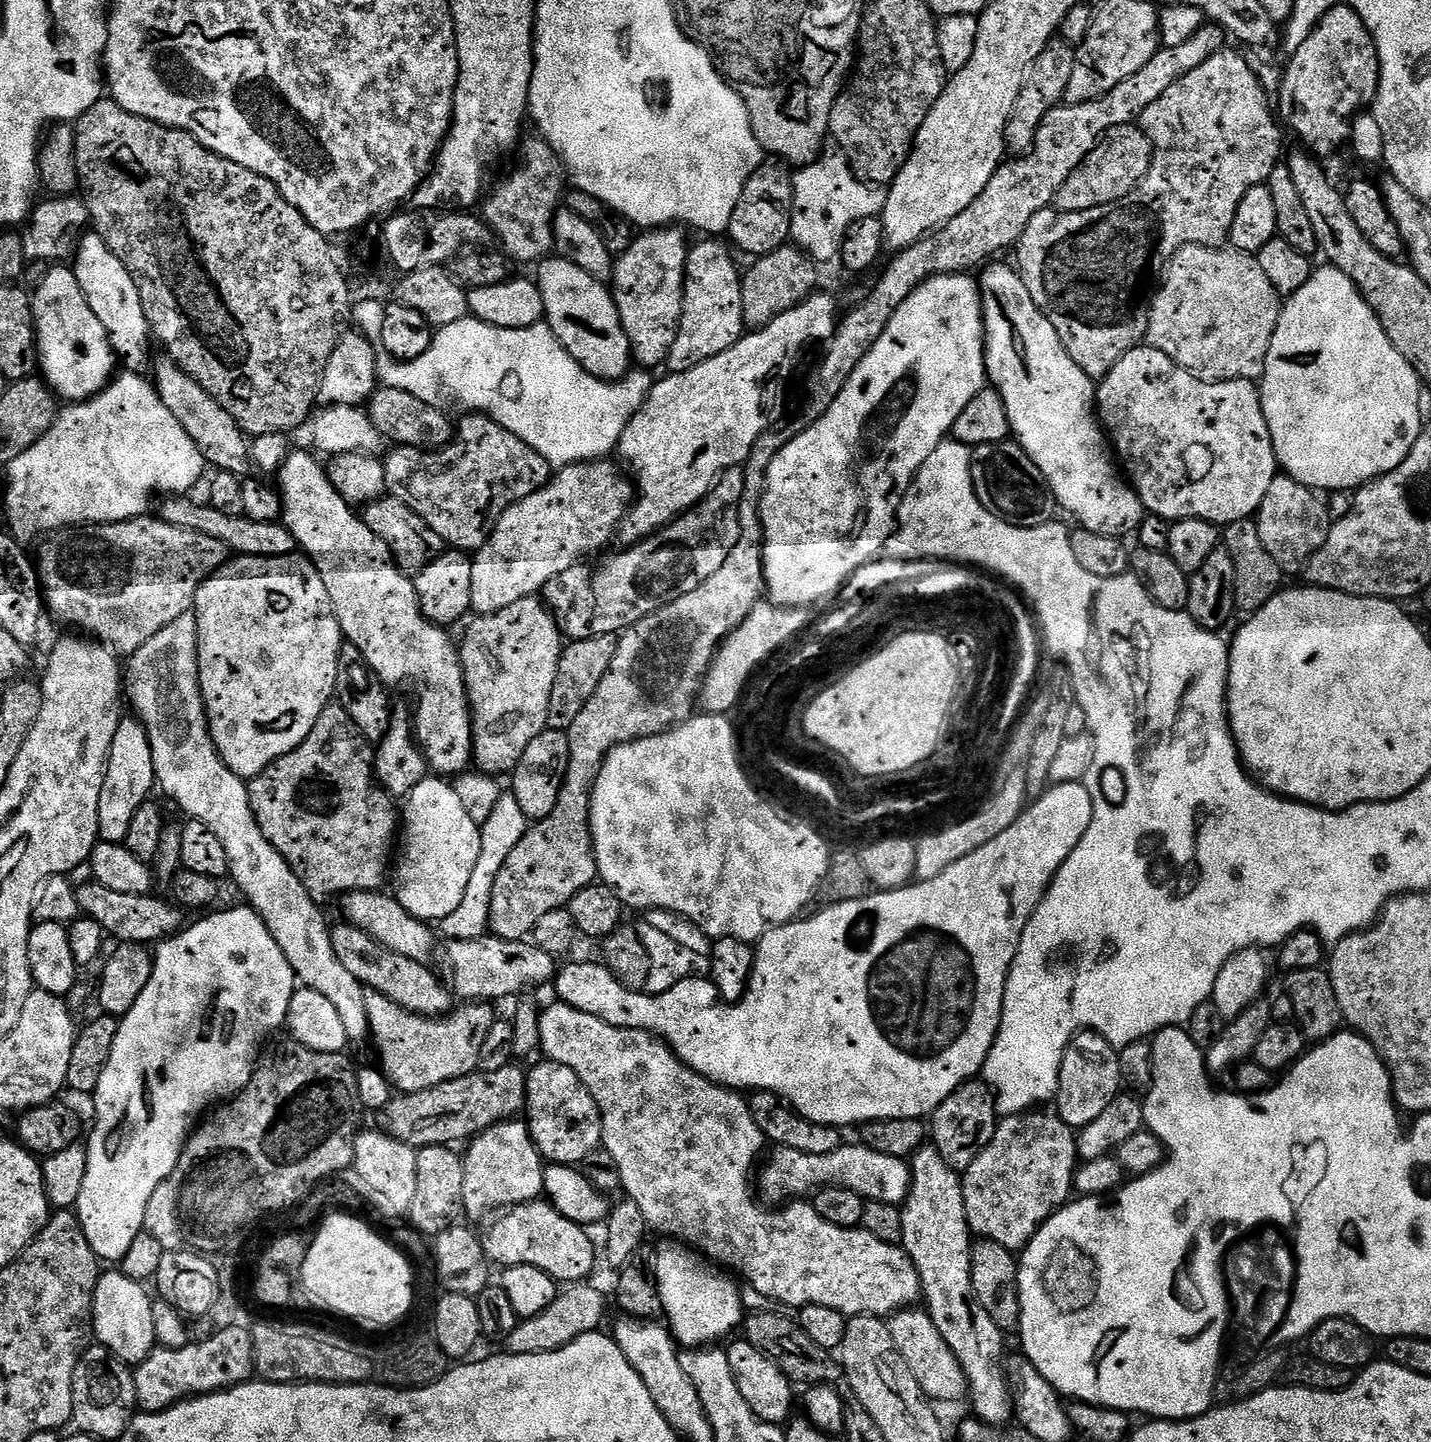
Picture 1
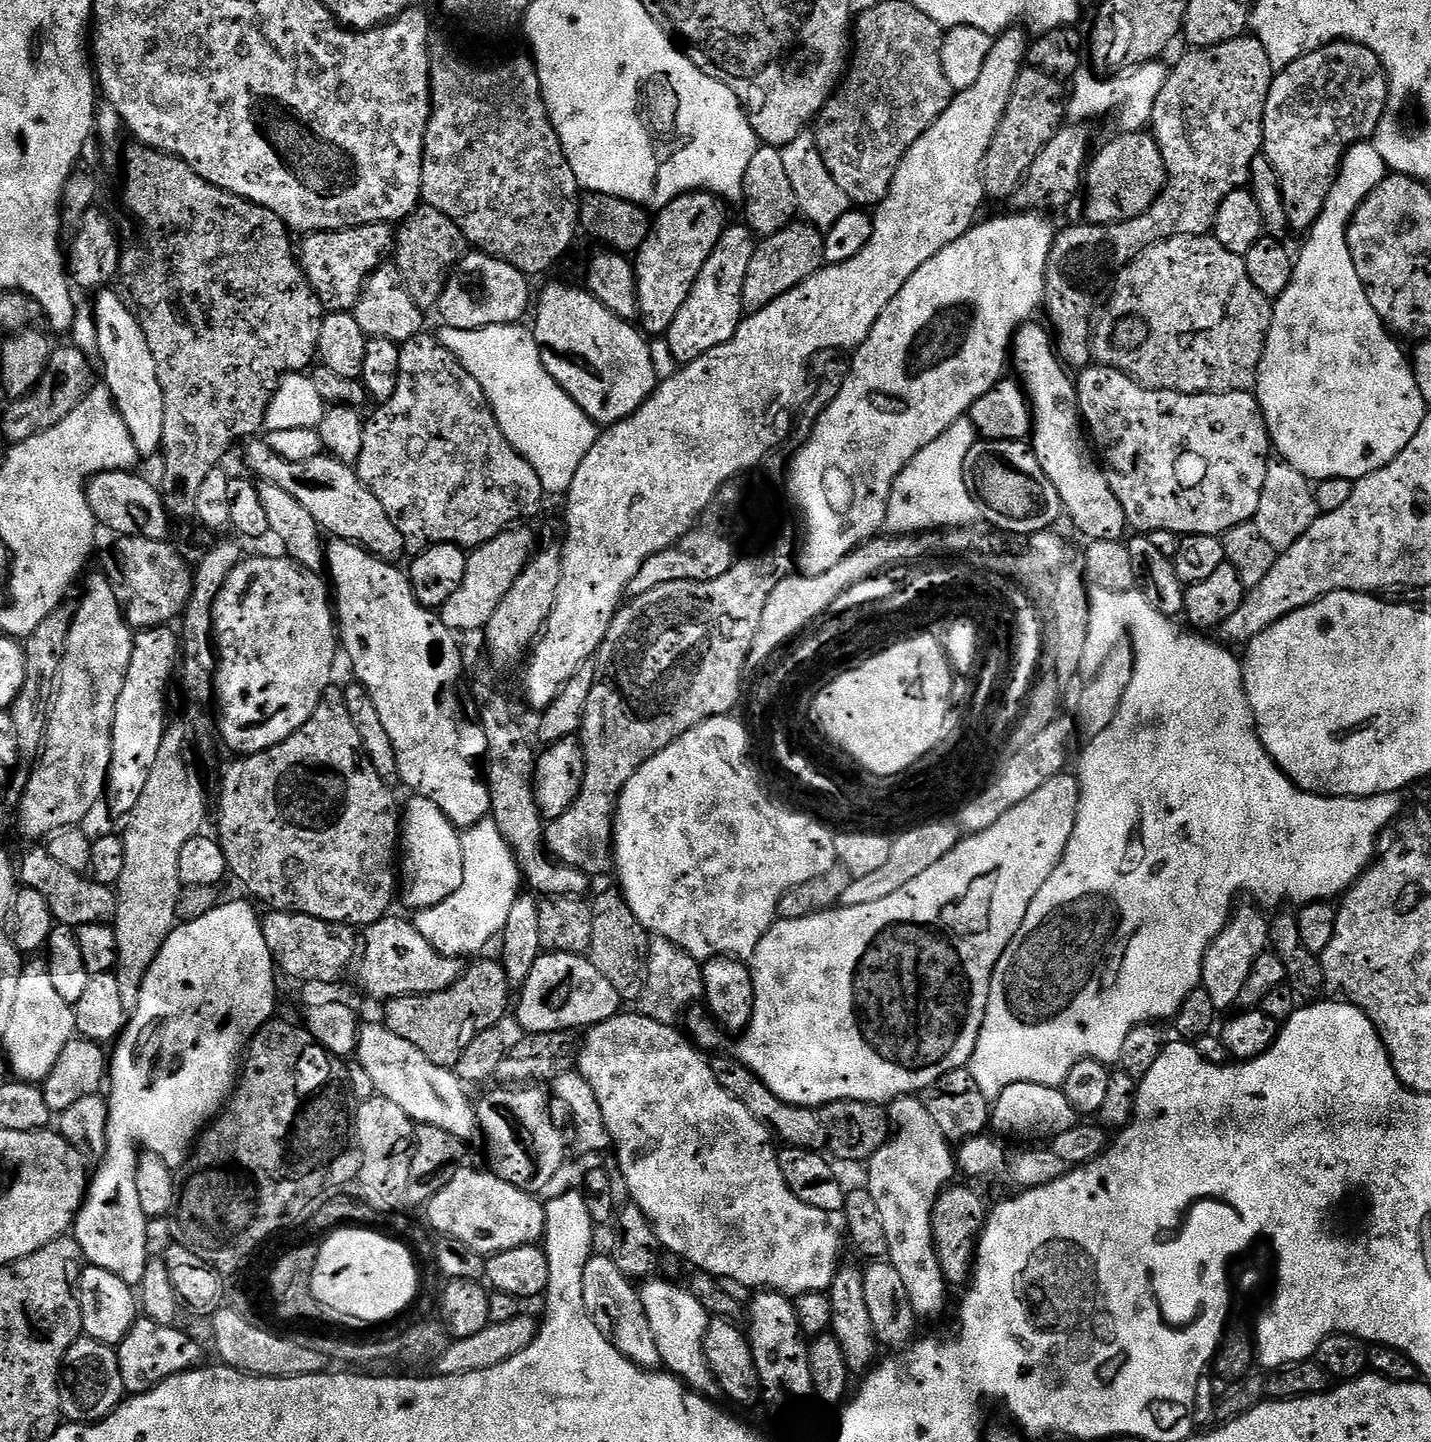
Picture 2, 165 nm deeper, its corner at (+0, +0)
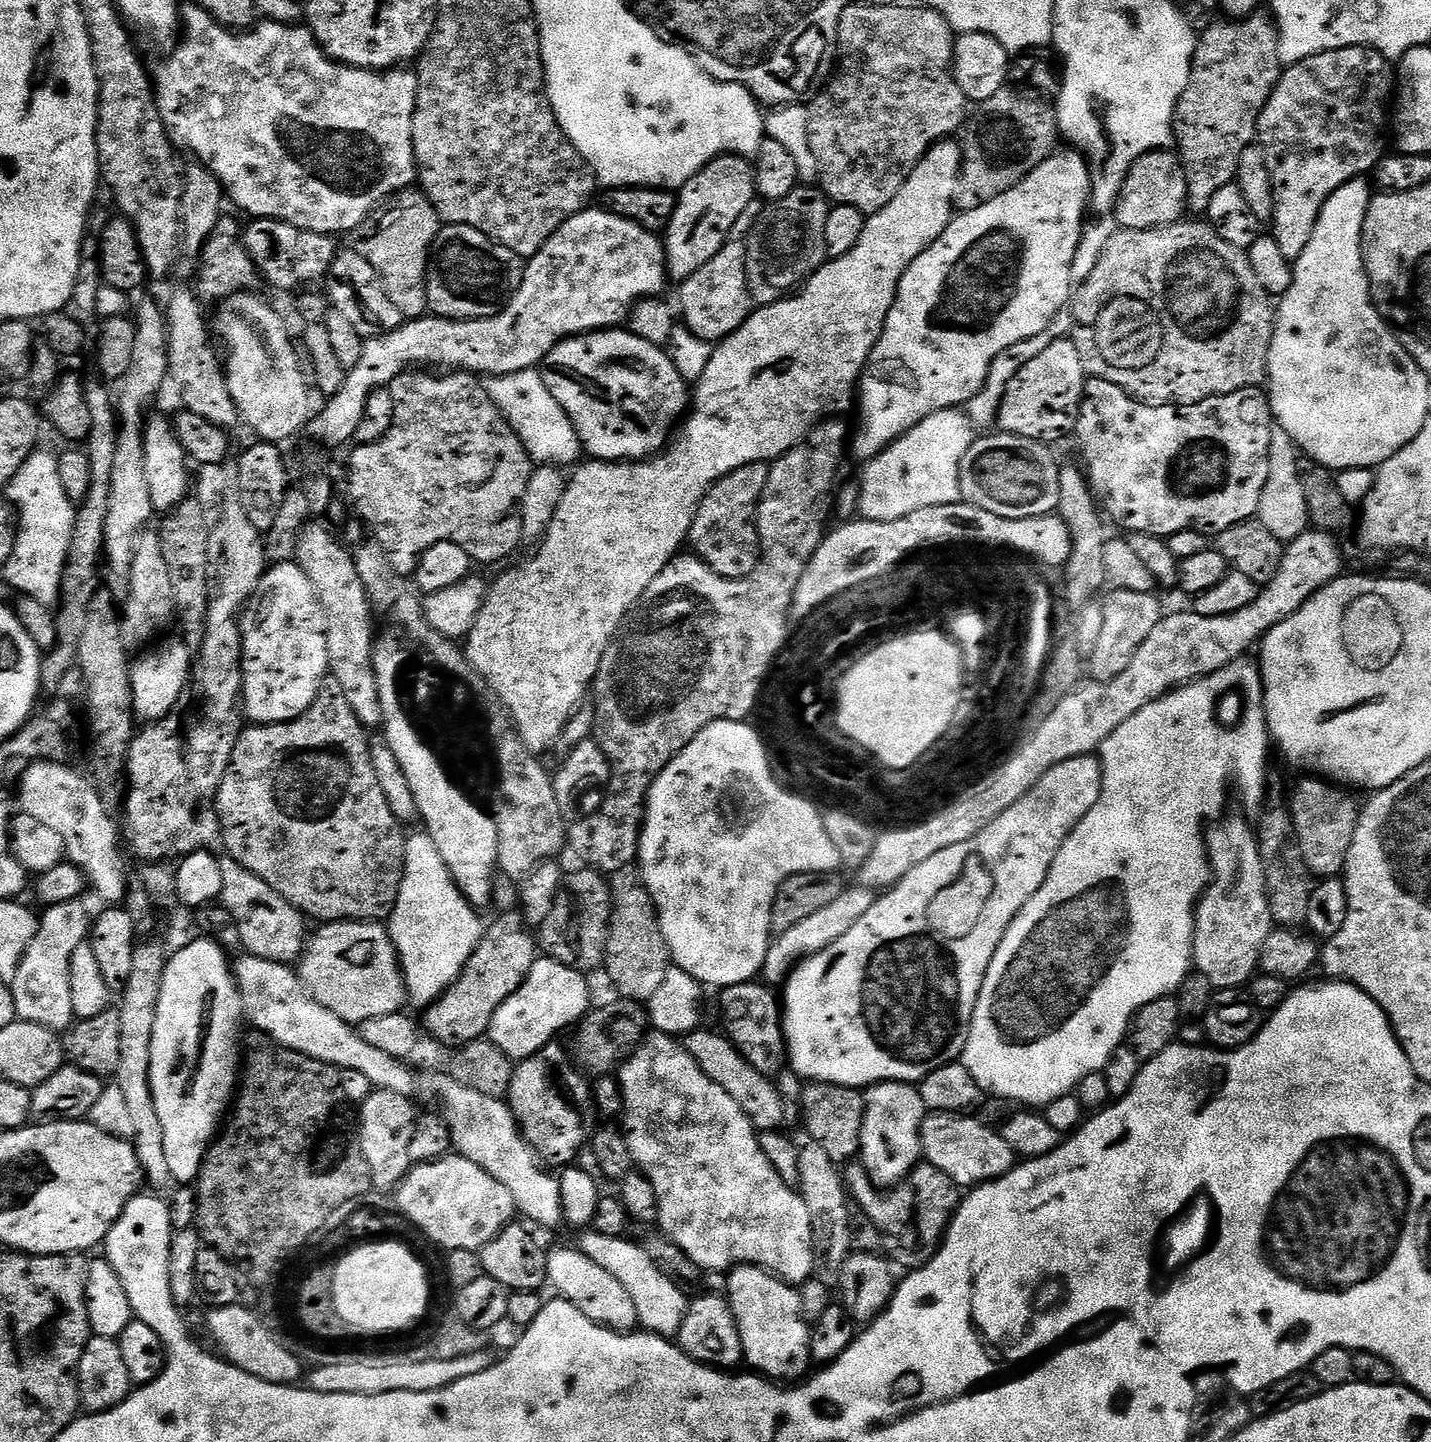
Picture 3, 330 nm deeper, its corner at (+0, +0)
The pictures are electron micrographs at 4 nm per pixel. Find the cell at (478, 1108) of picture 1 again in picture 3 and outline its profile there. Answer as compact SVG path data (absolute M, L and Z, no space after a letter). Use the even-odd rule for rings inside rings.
M615 999L601 1008L593 1007L574 1028L576 1037L572 1040L571 1051L574 1056L576 1051L575 1059L580 1059L589 1068L587 1071L592 1074L611 1073L621 1061L632 1055L633 1048L650 1028L648 1014L641 1001Z

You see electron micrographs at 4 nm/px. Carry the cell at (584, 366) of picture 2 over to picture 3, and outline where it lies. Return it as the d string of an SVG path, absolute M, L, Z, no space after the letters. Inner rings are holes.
M627 330L585 332L582 336L570 336L566 340L558 342L552 347L550 354L546 354L539 373L540 377L546 382L546 390L550 390L554 402L558 402L558 406L562 406L562 410L566 410L570 422L576 428L581 449L593 460L647 460L649 456L663 453L664 449L668 447L670 441L673 439L674 429L685 419L686 413L690 408L689 385L678 374L678 370L674 370L674 362L670 362L667 351L661 345L646 342L642 338L635 336L633 332Z

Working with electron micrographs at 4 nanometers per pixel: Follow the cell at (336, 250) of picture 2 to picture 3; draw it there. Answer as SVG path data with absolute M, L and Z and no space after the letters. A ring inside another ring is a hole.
M256 218L248 223L243 229L241 240L257 273L263 279L265 277L270 285L278 290L294 290L300 286L313 285L310 283L323 281L327 277L338 251L338 245L331 235L302 230L281 220Z

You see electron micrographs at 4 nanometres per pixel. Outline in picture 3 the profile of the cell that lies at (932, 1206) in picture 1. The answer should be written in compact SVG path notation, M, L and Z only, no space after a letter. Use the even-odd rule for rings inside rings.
M885 1079L868 1085L864 1092L864 1122L858 1160L873 1184L895 1186L921 1163L923 1142L920 1131L925 1115L922 1094L915 1083Z

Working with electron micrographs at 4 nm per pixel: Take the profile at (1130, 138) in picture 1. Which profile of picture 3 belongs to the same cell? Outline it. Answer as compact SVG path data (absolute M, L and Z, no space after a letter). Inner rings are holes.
M1172 150L1147 152L1132 163L1126 182L1120 191L1120 200L1116 203L1116 223L1121 229L1150 230L1171 224L1181 223L1185 219L1184 212L1188 208L1188 183L1184 173L1184 164L1179 155Z

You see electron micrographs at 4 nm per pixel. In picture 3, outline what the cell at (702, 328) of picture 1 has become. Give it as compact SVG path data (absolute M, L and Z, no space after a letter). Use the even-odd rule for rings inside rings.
M752 200L750 206L746 206L746 210L738 214L738 222L734 222L732 234L722 246L722 250L718 250L718 254L714 254L714 258L710 258L710 262L706 262L706 266L698 270L698 274L679 285L679 315L682 317L682 323L698 338L709 342L725 340L730 334L734 334L734 330L738 330L738 326L742 326L742 322L748 317L750 297L746 282L747 238L761 211L761 201Z

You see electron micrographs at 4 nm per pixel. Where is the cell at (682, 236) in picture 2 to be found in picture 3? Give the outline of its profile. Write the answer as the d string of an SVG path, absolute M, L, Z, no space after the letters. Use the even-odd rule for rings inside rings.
M715 156L705 168L698 170L698 174L679 189L674 218L670 218L670 226L662 234L667 279L683 282L698 274L698 270L722 250L732 234L734 222L738 222L738 214L757 196L756 173L743 156Z

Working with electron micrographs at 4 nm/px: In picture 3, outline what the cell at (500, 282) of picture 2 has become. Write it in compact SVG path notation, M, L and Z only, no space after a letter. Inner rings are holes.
M444 224L438 238L432 243L432 255L428 262L428 312L447 320L477 320L478 318L492 316L495 312L501 312L507 306L509 298L518 290L518 286L524 277L524 266L525 261L518 254L514 254L506 246L491 240L486 234L482 234L482 230L471 228L465 224Z

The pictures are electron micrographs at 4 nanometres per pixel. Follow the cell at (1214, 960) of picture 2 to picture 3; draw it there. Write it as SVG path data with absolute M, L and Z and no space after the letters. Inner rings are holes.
M1228 814L1207 829L1206 847L1210 879L1196 905L1192 963L1195 971L1210 978L1213 989L1239 988L1257 975L1262 942L1266 942L1274 927L1266 902L1260 841L1253 825L1251 828L1242 817Z

